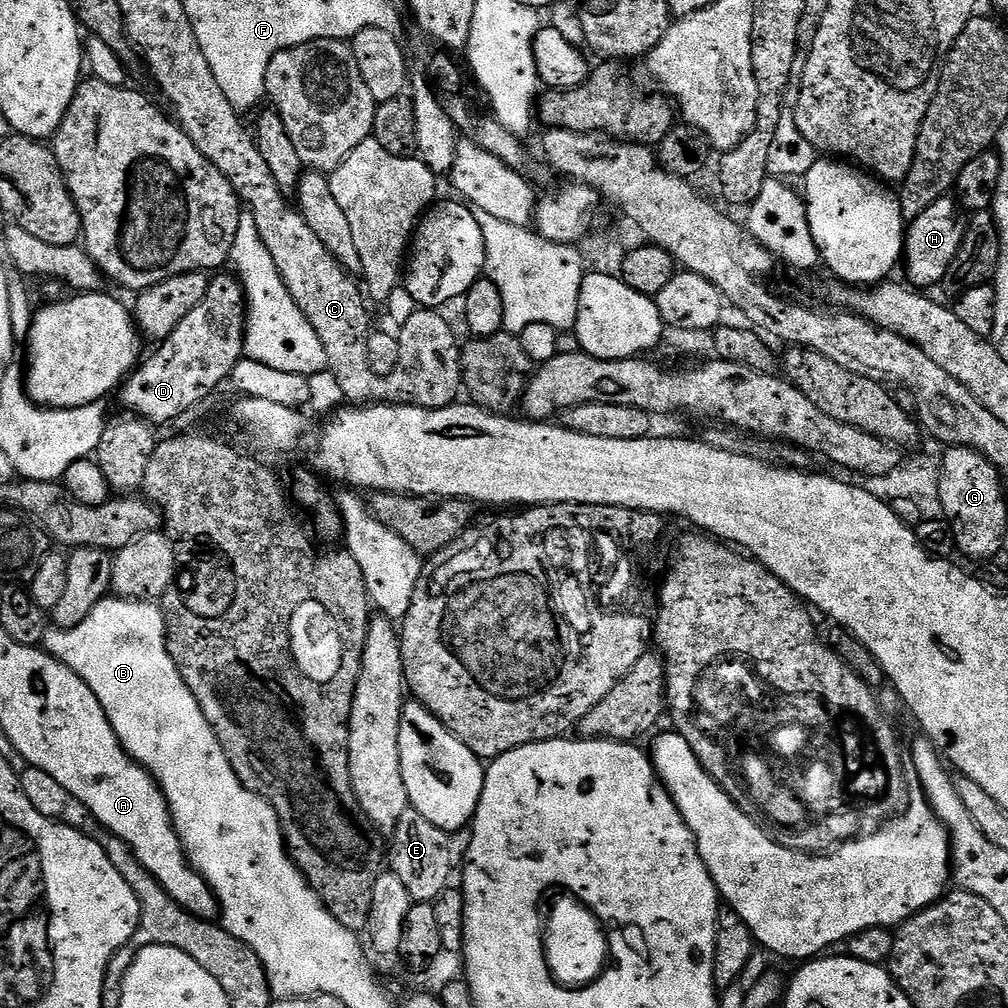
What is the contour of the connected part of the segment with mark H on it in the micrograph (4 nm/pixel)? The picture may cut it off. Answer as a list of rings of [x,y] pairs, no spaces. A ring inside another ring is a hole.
[[[945,195],[929,206],[918,218],[910,221],[904,237],[903,267],[908,267],[907,283],[916,290],[927,290],[936,285],[943,285],[951,263],[962,246],[967,233],[968,220],[961,211],[960,201],[951,195]]]

